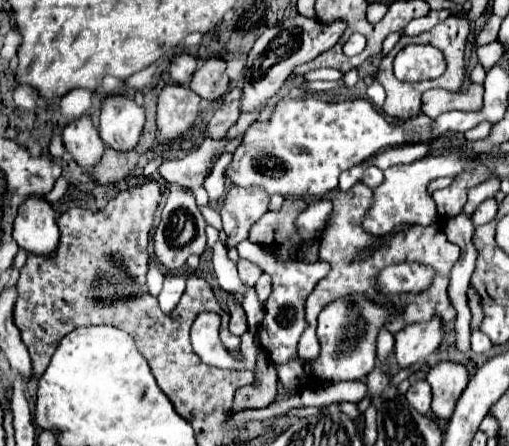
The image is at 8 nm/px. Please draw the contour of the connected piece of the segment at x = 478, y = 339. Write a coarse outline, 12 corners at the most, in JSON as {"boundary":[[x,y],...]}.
{"boundary":[[472,332],[472,350],[488,352],[492,342],[484,332]]}

